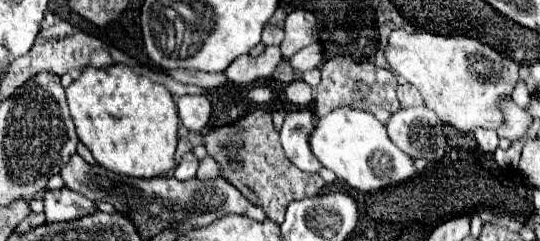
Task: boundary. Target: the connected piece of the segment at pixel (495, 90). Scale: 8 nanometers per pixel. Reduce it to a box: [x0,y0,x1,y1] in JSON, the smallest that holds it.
[385,30,521,134]

